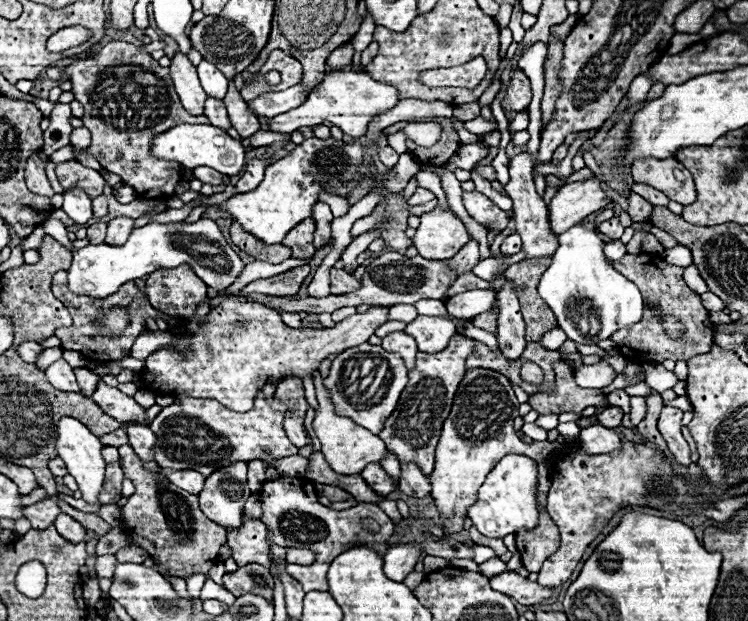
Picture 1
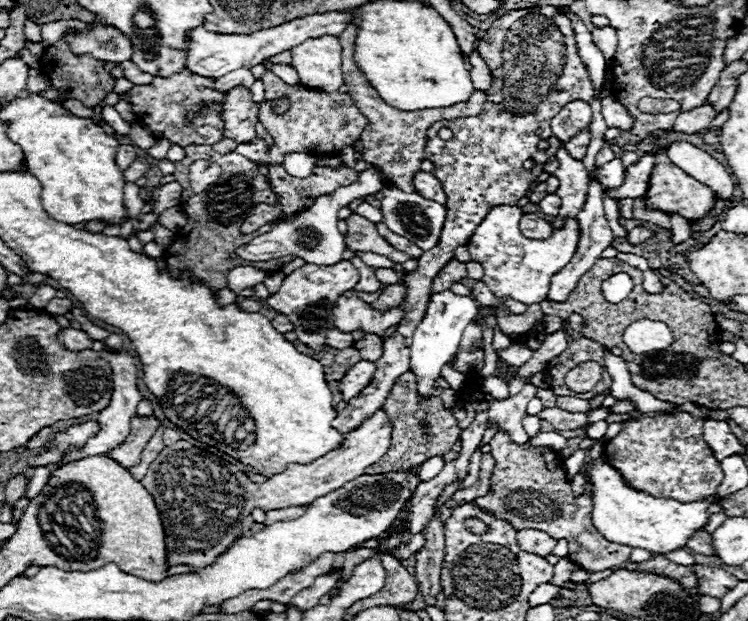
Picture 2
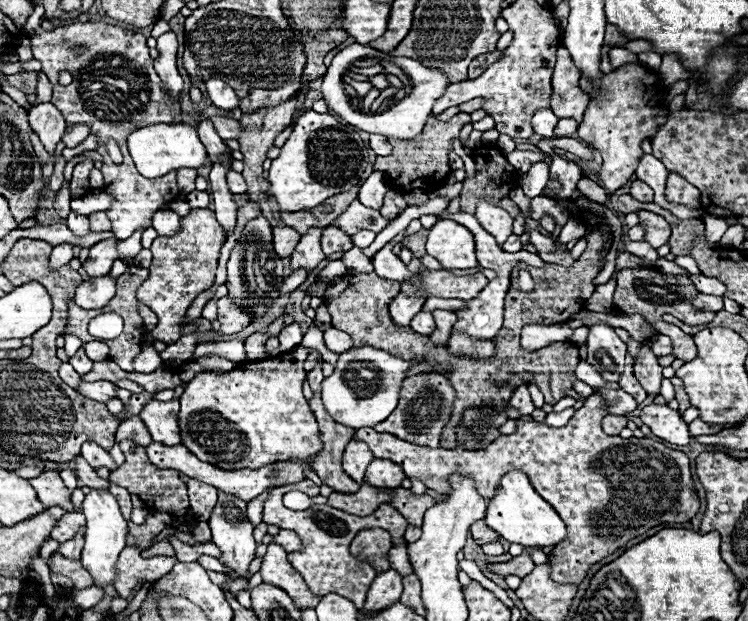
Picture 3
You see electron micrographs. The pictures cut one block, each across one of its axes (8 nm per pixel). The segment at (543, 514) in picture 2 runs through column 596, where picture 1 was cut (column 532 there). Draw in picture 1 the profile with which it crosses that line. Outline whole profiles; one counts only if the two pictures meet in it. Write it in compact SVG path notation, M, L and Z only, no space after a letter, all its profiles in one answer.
M540 512L540 520L534 530L516 534L516 546L524 568L528 572L538 572L542 562L552 556L560 546L558 528L546 514Z

